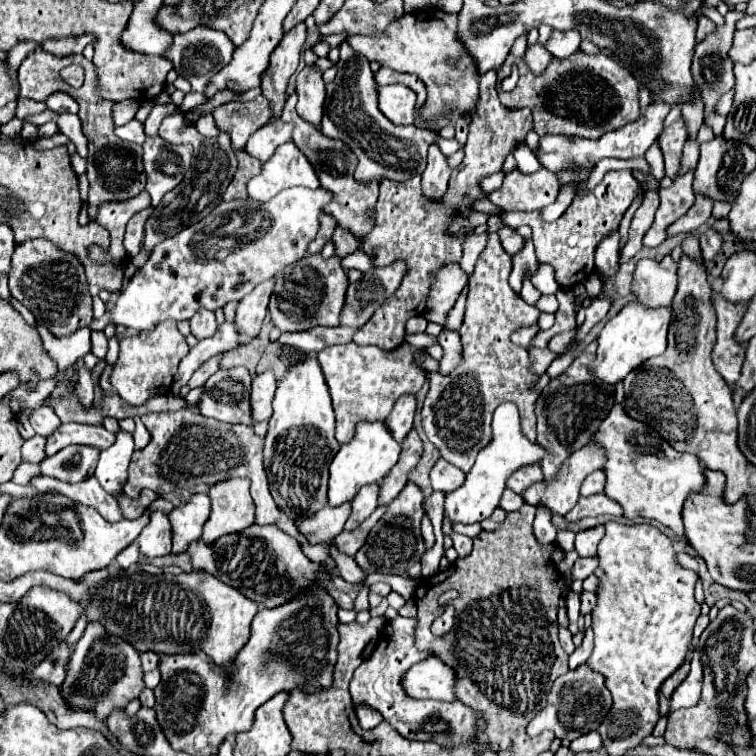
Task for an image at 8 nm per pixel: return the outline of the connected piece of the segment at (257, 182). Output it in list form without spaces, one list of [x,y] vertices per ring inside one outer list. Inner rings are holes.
[[[288,141],[274,151],[270,161],[262,165],[260,175],[248,181],[248,195],[264,203],[278,191],[296,185],[308,189],[320,187],[312,165],[308,165],[308,159],[300,153],[300,149],[296,149],[296,145],[292,145],[292,141]]]

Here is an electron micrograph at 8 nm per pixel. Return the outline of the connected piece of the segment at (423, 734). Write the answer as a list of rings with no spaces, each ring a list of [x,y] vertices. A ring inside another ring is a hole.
[[[396,617],[396,619],[392,619],[392,621],[388,621],[384,625],[384,629],[382,629],[382,633],[378,637],[378,643],[376,643],[376,649],[354,671],[354,679],[350,682],[350,695],[354,706],[364,705],[364,707],[376,709],[384,717],[384,721],[388,721],[400,735],[416,739],[416,741],[436,741],[436,743],[442,743],[442,745],[458,745],[458,743],[464,743],[464,741],[478,739],[480,735],[476,733],[476,723],[480,723],[482,717],[478,719],[472,713],[472,709],[468,709],[466,705],[460,705],[460,701],[452,701],[452,703],[430,701],[430,699],[416,701],[416,699],[410,699],[404,693],[404,689],[400,689],[400,677],[402,677],[402,673],[406,669],[410,669],[416,661],[422,661],[422,659],[430,657],[428,653],[420,653],[414,647],[414,627],[416,627],[416,619],[406,619],[406,617]]]

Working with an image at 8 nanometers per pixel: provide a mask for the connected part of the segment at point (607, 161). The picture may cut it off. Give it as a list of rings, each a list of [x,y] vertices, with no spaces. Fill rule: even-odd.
[[[604,158],[598,161],[595,167],[591,170],[588,179],[584,182],[584,188],[592,190],[600,181],[602,181],[604,175],[608,171],[621,169],[641,170],[648,179],[648,190],[654,191],[654,189],[656,189],[656,191],[658,191],[660,184],[656,181],[656,179],[654,179],[654,177],[652,177],[648,163],[646,163],[646,160],[644,158],[629,160]]]

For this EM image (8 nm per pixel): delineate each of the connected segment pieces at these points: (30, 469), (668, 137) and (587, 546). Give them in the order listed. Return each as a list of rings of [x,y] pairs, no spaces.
[[[20,463],[18,469],[14,471],[12,481],[18,483],[18,485],[30,485],[30,481],[38,475],[40,475],[40,469],[38,469],[36,463]]]
[[[682,117],[678,121],[674,121],[672,125],[668,125],[657,139],[663,153],[665,175],[673,181],[678,177],[682,145],[686,139],[688,139],[688,129],[686,129],[686,123]]]
[[[598,525],[594,529],[588,529],[588,531],[580,531],[576,535],[576,543],[574,543],[574,549],[580,557],[594,557],[596,555],[596,547],[600,543],[600,539],[604,537],[604,527]]]

